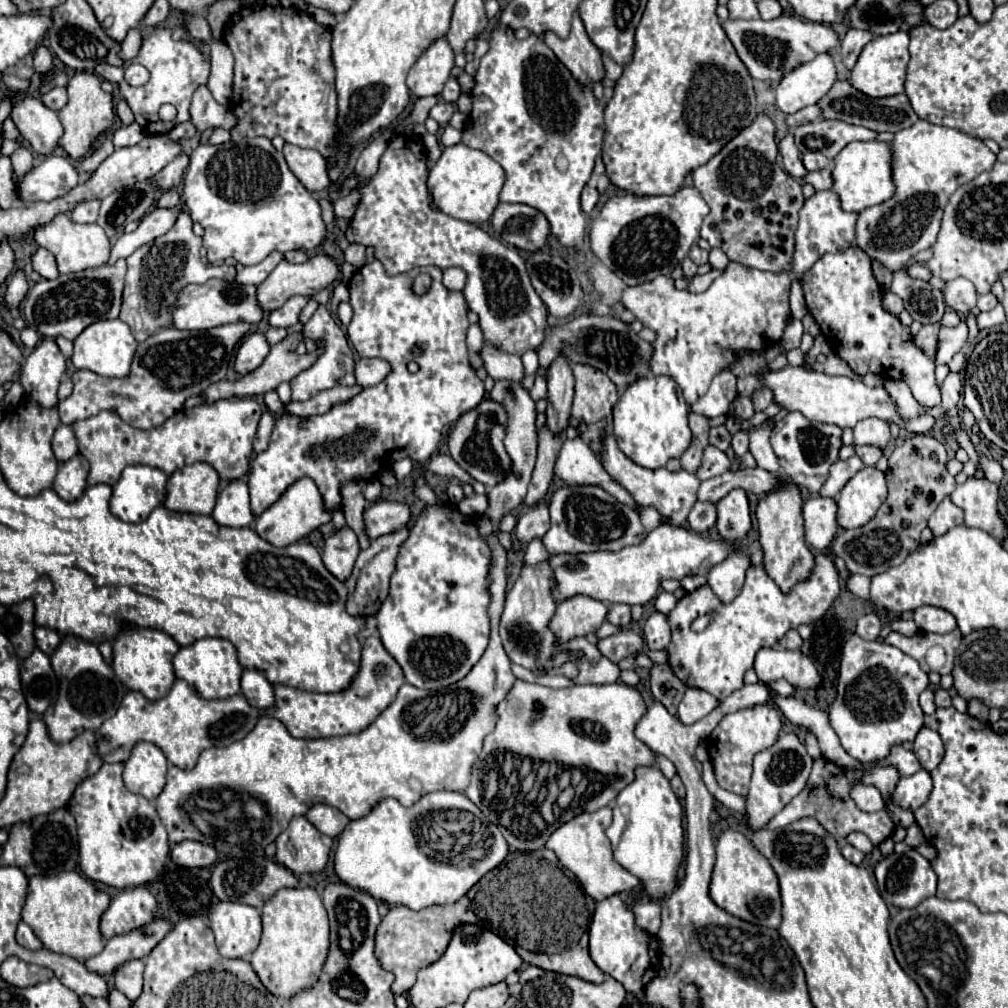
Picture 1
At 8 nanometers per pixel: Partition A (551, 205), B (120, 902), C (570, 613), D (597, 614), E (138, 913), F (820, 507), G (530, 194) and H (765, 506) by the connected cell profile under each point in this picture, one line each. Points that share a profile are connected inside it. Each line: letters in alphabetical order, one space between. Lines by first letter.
A G
B E
C D
F
H

